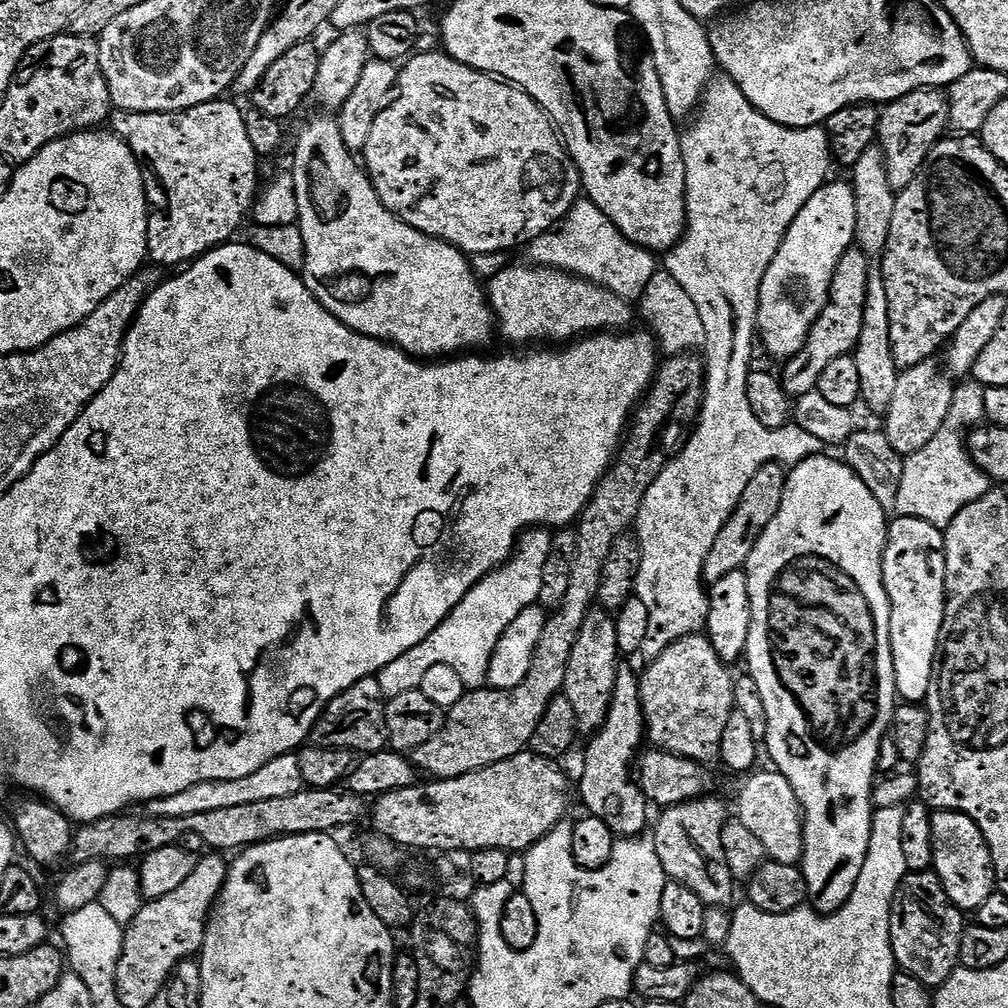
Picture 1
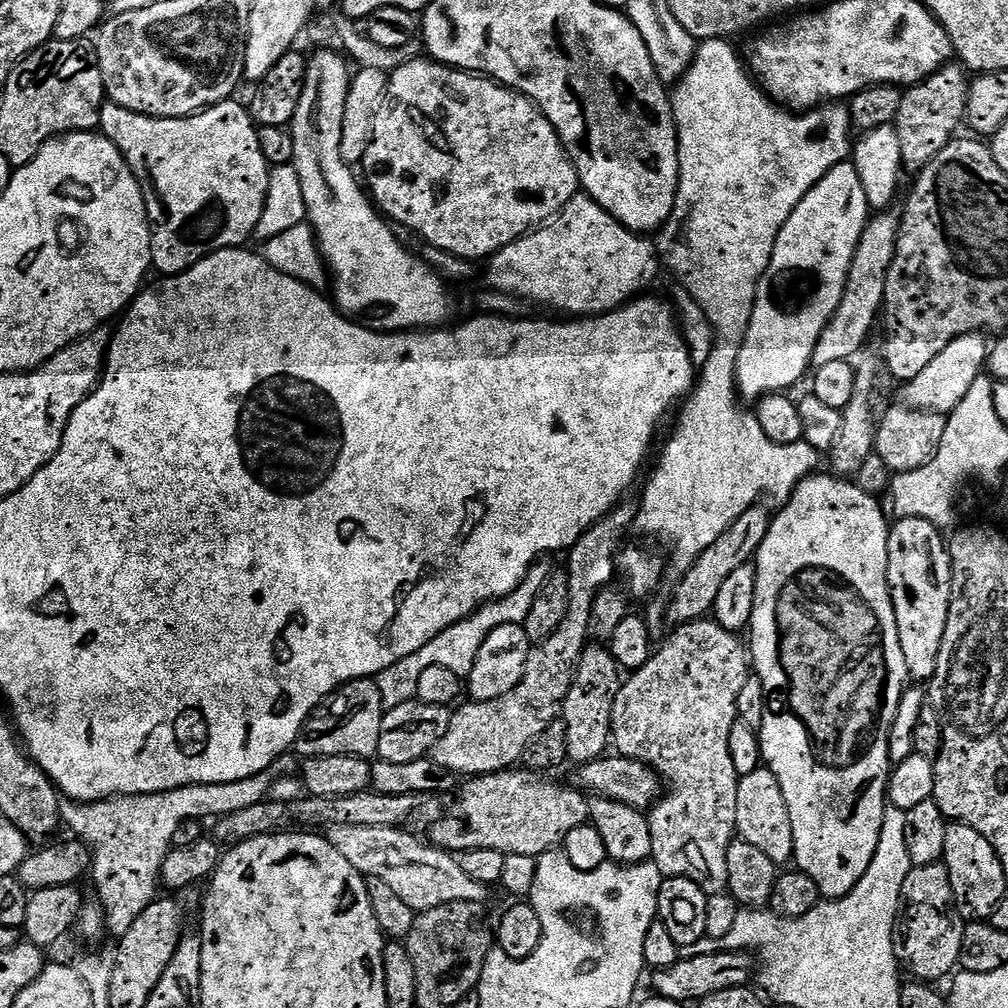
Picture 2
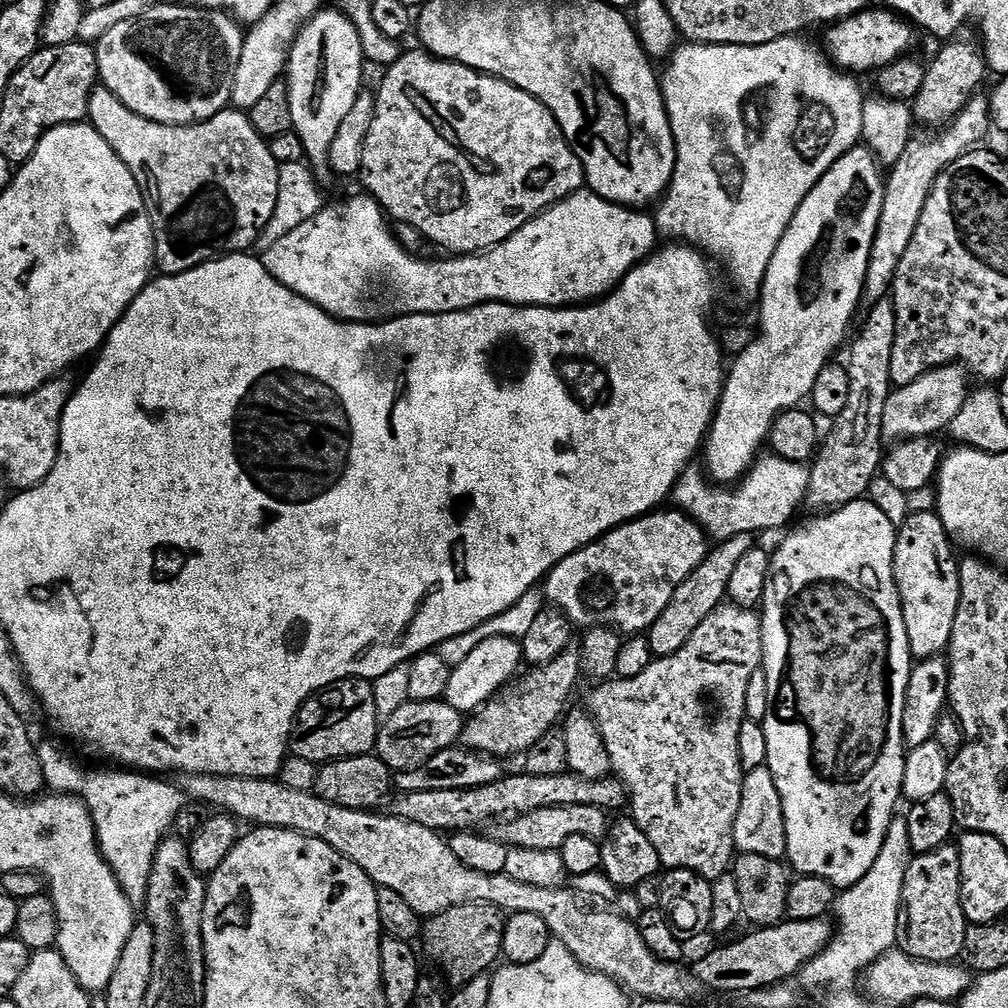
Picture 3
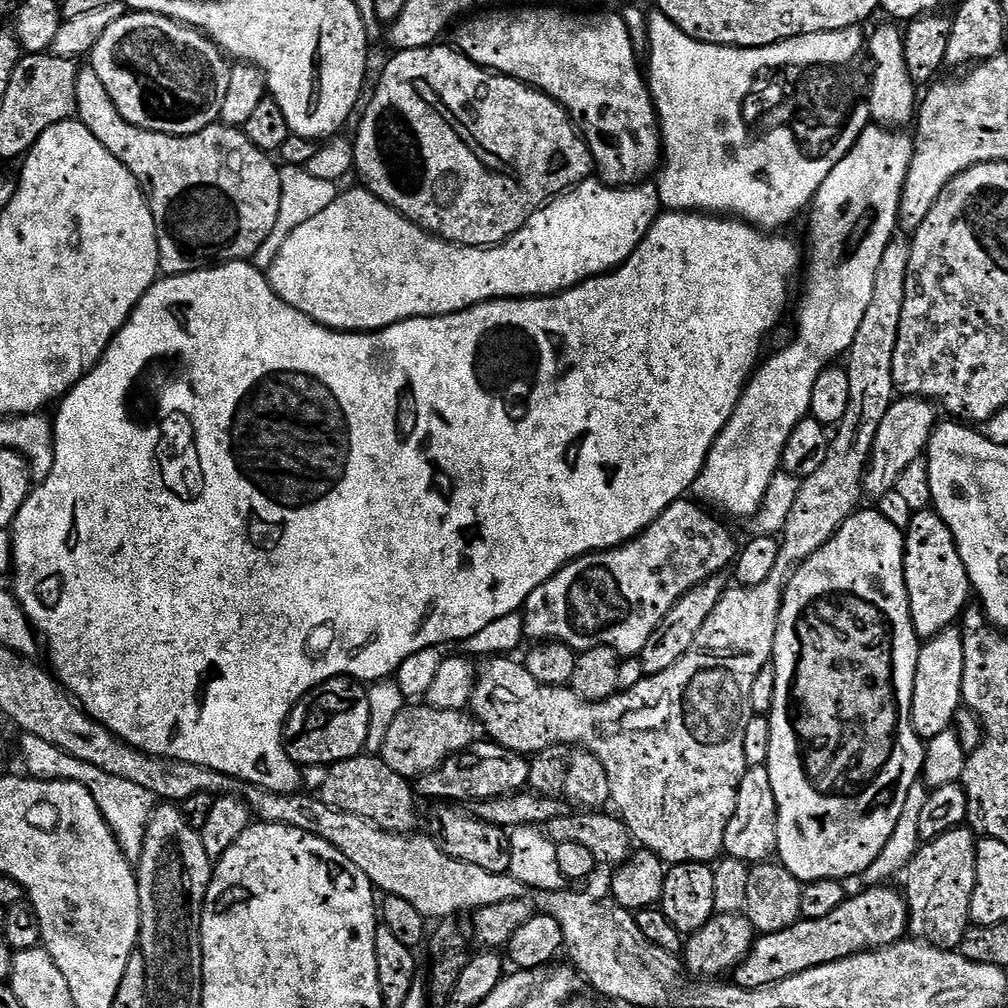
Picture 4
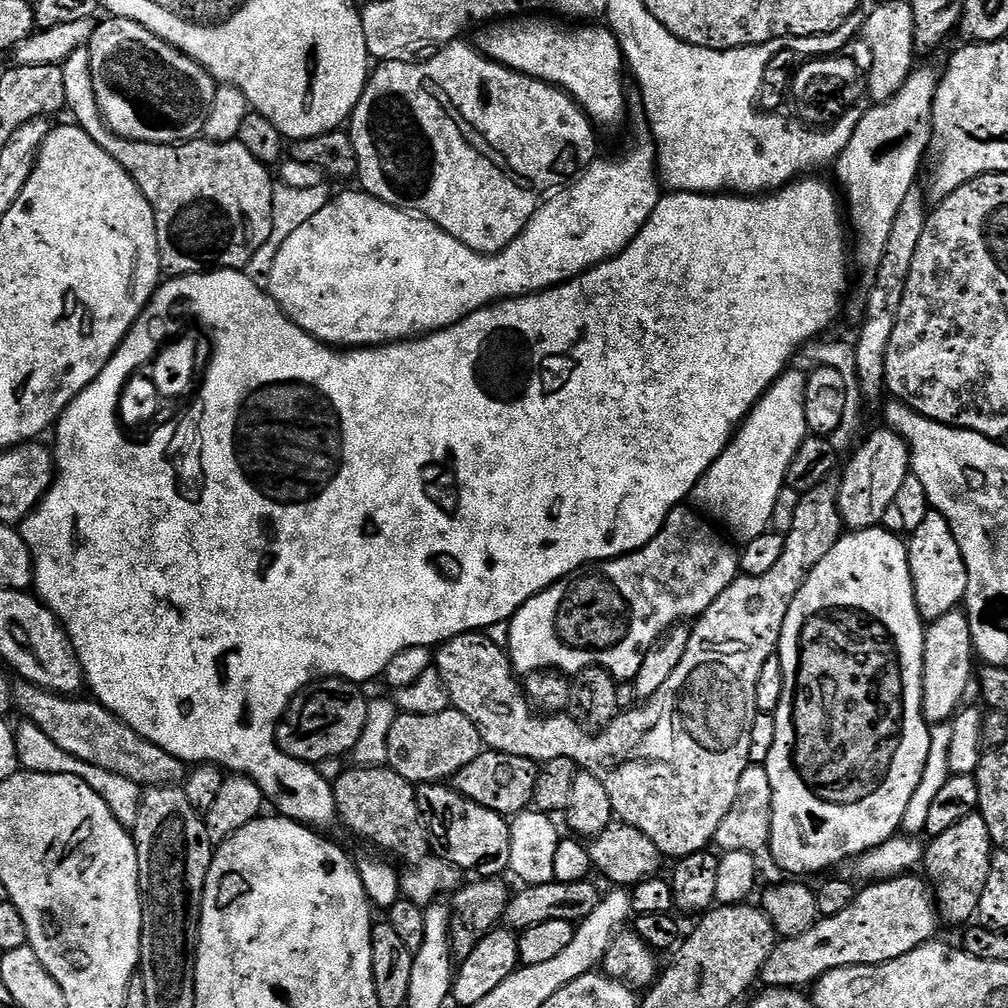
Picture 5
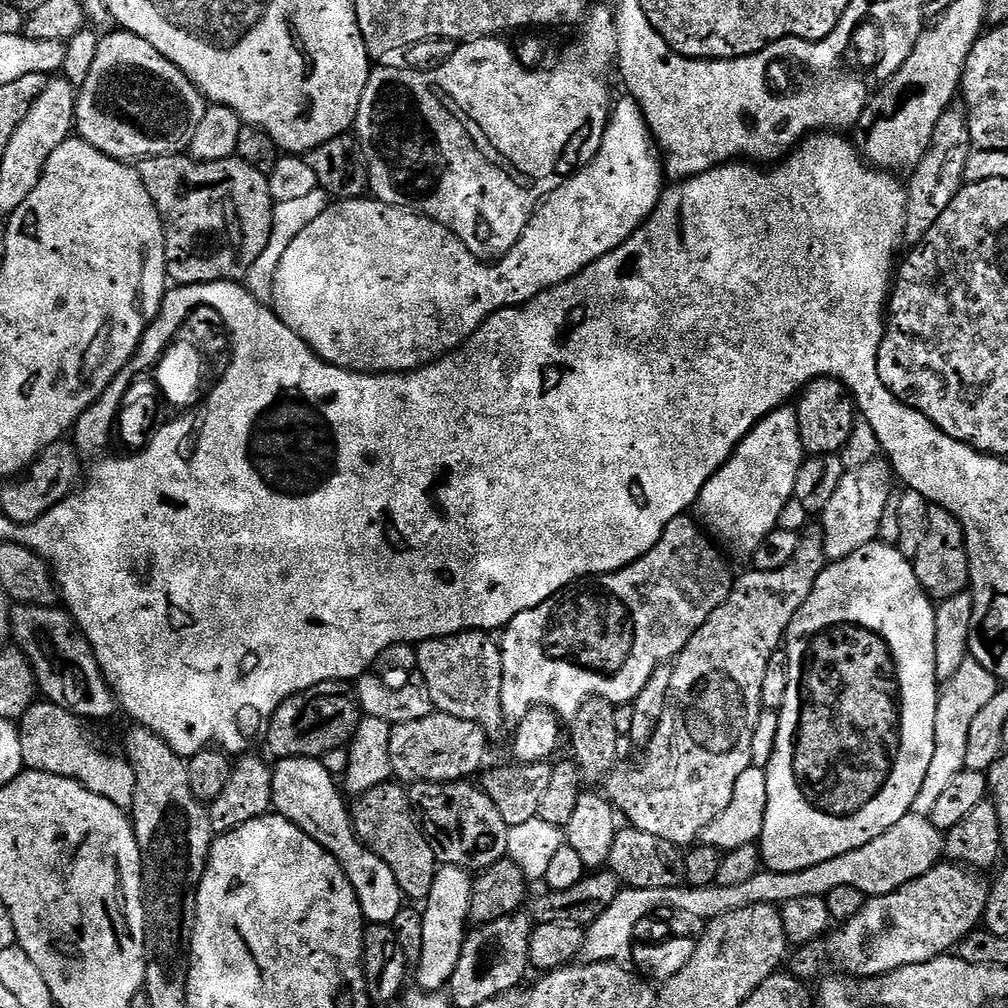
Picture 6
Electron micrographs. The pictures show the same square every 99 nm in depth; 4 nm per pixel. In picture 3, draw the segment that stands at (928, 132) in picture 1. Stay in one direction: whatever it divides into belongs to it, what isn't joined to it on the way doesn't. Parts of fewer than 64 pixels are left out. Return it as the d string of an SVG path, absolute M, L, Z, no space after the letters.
M953 38L943 45L944 48L931 61L927 61L924 69L922 90L918 90L914 101L914 116L917 121L932 126L947 126L953 118L968 104L973 96L981 91L980 83L990 69L984 58L981 45L971 44L968 40Z

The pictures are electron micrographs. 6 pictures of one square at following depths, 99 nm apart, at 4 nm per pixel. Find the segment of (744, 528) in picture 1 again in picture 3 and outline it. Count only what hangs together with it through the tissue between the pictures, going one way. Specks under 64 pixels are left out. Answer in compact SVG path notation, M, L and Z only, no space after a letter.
M747 532L738 534L729 540L719 541L709 551L708 557L692 571L690 578L686 578L686 582L682 582L682 586L678 586L678 590L674 590L674 598L670 598L670 606L666 606L664 613L648 629L646 635L653 657L659 658L674 654L678 650L682 650L682 646L686 646L686 642L690 642L690 634L694 634L694 630L698 630L698 626L702 626L702 622L710 613L725 603L730 577L738 567L739 560L751 548L757 547L757 544L757 537L753 533Z

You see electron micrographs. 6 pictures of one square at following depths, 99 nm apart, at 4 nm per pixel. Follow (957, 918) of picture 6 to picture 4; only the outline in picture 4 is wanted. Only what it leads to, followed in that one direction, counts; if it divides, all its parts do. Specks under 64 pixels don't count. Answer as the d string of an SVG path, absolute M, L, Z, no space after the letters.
M891 886L865 887L857 896L849 895L838 906L838 910L826 914L826 918L806 920L801 918L797 924L786 930L778 930L774 934L757 935L752 943L748 957L734 970L734 982L738 986L753 988L766 986L770 982L782 982L782 978L790 978L794 974L802 974L802 970L810 970L814 966L822 966L830 962L838 962L842 958L850 958L859 952L871 952L874 948L885 948L905 939L908 932L908 901L899 891Z

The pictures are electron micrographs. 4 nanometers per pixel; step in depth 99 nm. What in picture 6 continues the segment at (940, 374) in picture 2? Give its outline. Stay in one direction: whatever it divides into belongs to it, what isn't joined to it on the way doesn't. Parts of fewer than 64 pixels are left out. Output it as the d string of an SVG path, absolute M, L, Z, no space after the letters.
M877 458L866 466L849 468L845 471L842 482L838 482L838 491L830 497L829 504L824 507L823 512L819 513L818 516L818 520L820 520L818 527L824 541L824 554L829 561L846 558L850 554L854 554L854 550L873 543L879 537L882 518L889 515L890 512L888 495L892 492L892 480L894 481L892 466L884 458Z

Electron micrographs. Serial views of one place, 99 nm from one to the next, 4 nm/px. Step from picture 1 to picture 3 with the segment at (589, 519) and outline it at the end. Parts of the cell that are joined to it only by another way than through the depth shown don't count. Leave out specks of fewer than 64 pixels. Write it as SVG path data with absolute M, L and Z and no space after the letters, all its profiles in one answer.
M569 646L565 652L558 654L558 658L554 658L554 662L533 667L529 672L532 673L505 700L489 700L465 723L463 747L497 758L519 757L528 752L530 746L534 746L534 742L542 738L542 734L553 731L561 723L569 707L568 699L571 698L576 683L582 680L579 647Z

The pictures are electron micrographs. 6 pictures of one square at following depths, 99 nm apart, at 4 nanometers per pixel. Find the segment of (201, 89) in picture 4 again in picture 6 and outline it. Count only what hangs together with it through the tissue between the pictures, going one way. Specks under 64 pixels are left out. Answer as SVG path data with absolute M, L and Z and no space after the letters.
M115 30L109 36L100 36L98 54L94 54L94 66L86 74L86 82L79 85L76 98L76 122L74 132L94 150L115 160L139 162L147 156L174 156L191 149L192 139L202 123L206 107L203 92L186 73L174 66L146 38L138 38L132 32Z

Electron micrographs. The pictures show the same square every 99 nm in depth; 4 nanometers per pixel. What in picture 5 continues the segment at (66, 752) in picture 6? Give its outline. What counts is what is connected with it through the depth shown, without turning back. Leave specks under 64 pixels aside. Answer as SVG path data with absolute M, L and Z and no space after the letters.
M26 718L19 722L21 724L15 725L14 728L16 763L23 771L37 772L38 774L70 774L82 778L82 782L86 782L86 786L90 786L90 790L94 790L94 794L98 794L98 798L102 798L102 802L106 802L106 806L110 806L114 818L118 818L118 822L123 828L135 829L142 795L141 785L130 782L130 778L110 774L110 770L90 766L90 762L82 762L78 758L66 754L66 750L54 746L54 742L50 742L50 738L46 738L46 734L42 734L42 730L38 730L38 726L34 726L34 722L30 722Z

